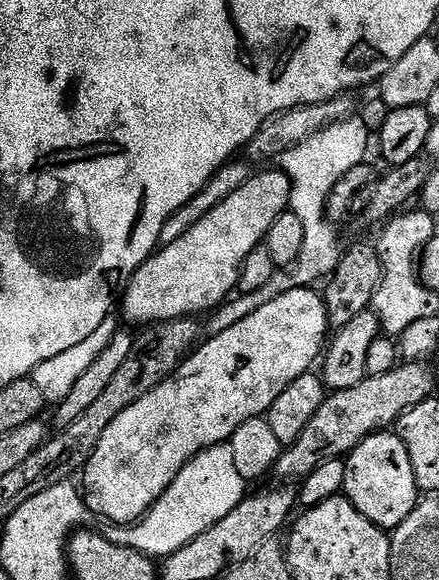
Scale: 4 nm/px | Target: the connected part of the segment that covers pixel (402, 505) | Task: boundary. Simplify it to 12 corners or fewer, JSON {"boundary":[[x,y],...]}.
{"boundary":[[369,434],[345,459],[344,496],[393,532],[418,507],[408,448]]}

